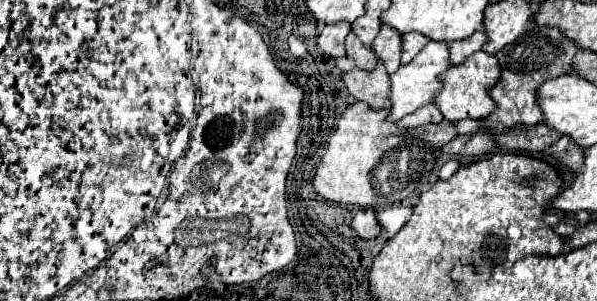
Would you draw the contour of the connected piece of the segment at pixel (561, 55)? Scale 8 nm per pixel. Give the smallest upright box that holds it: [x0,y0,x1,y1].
[483,27,577,129]

